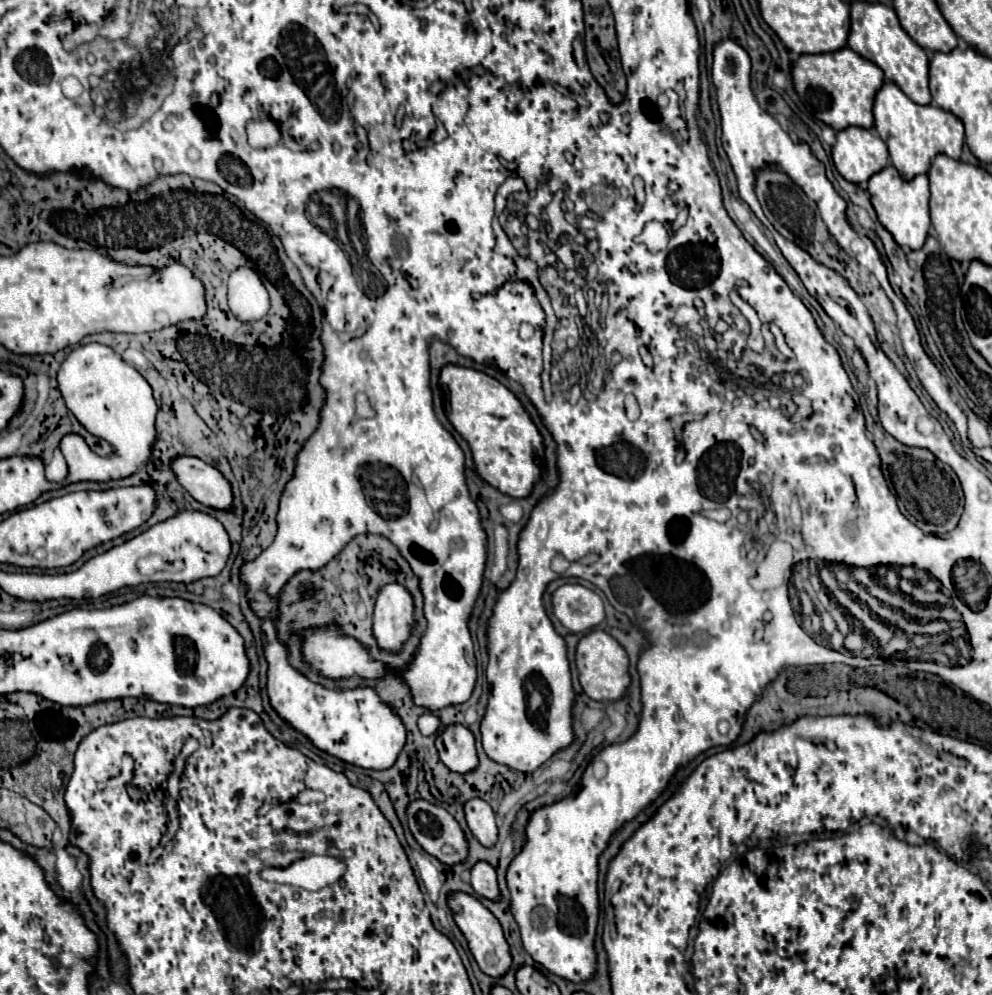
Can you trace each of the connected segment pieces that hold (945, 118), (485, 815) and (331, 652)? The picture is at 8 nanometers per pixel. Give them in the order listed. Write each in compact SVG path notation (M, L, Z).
M886 80L874 96L874 130L886 142L890 162L896 166L902 178L910 180L916 174L928 172L930 160L936 154L946 154L950 158L960 158L964 144L964 126L958 116L948 110L942 110L934 104L916 104L912 102L894 82Z
M472 798L464 806L466 822L472 834L480 840L482 846L492 848L498 840L498 826L496 826L496 814L488 802L482 798Z
M322 628L322 630L312 630L306 634L304 642L304 658L326 678L352 678L352 676L364 676L364 678L378 678L386 674L386 668L381 662L372 664L372 660L366 654L366 648L354 640L338 632L336 628Z

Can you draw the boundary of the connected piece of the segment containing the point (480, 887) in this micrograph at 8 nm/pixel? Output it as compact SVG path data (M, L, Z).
M478 862L474 868L472 868L472 888L476 894L488 898L488 900L494 900L500 898L500 888L498 888L498 874L496 870L488 864L488 862Z

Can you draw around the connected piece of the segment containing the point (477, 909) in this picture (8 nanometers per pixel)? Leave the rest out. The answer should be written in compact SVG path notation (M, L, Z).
M464 892L454 894L448 904L450 904L452 912L454 912L454 920L456 920L458 928L462 930L462 934L468 940L468 948L470 948L472 956L476 958L480 970L484 974L492 976L492 978L506 976L506 972L512 966L512 954L510 954L510 946L508 946L508 942L504 938L504 930L502 930L498 918L486 906L482 906L474 896L464 894Z

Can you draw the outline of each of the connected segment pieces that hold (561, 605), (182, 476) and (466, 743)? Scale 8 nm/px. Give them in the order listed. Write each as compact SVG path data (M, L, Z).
M566 584L552 594L556 618L572 632L588 632L604 620L600 596L580 584Z
M176 458L172 462L172 470L184 490L198 500L200 504L214 510L232 510L234 494L230 482L210 464L198 458Z
M452 724L444 732L440 732L436 738L436 748L438 748L440 760L452 772L468 774L478 766L474 734L462 724Z

